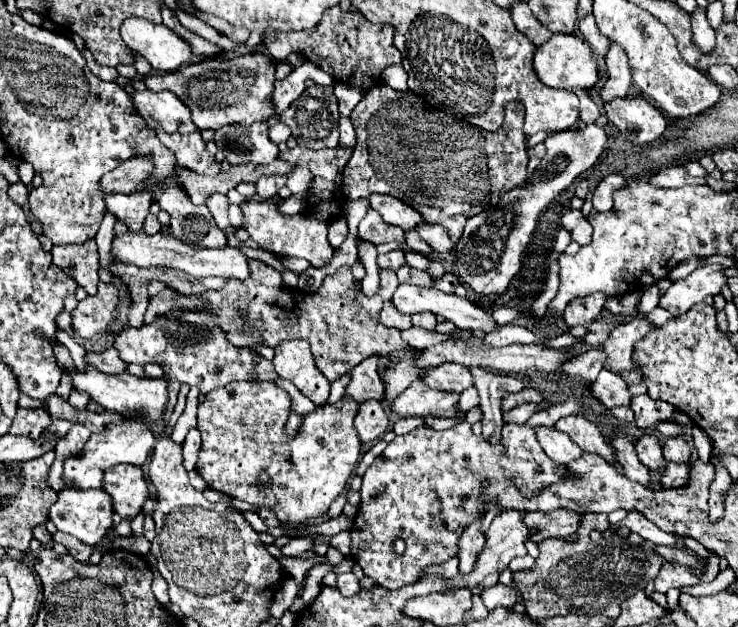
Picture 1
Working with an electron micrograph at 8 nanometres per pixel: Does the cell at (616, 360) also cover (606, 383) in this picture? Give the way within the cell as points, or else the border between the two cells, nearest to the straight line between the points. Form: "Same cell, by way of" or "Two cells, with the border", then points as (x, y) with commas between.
Two cells, with the border (604, 369), (610, 370), (612, 373), (615, 374), (619, 374), (620, 377), (623, 377), (623, 380), (625, 381), (625, 384), (627, 384), (628, 387)

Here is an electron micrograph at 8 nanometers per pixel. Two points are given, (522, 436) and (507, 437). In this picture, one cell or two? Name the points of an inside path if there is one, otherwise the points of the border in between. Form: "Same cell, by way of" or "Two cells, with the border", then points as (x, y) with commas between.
Same cell, by way of (514, 436)

